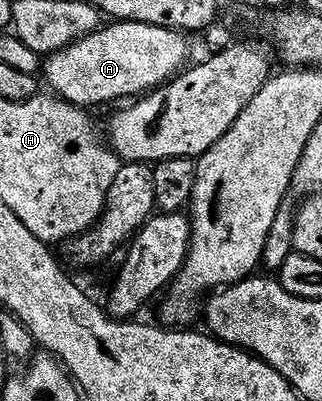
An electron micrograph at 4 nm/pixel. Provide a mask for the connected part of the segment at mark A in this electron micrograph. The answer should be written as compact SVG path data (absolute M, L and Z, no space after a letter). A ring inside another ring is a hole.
M109 22L101 26L91 35L69 44L58 51L51 60L52 67L56 70L55 94L64 102L85 109L93 109L99 103L112 103L115 99L128 99L151 93L157 87L176 78L185 70L188 59L188 43L183 34L171 31L165 27L155 27L145 23Z

